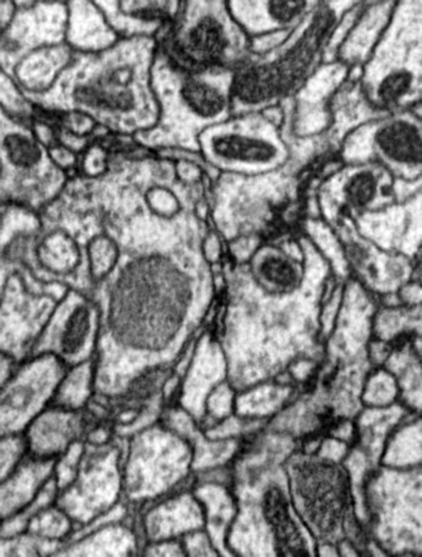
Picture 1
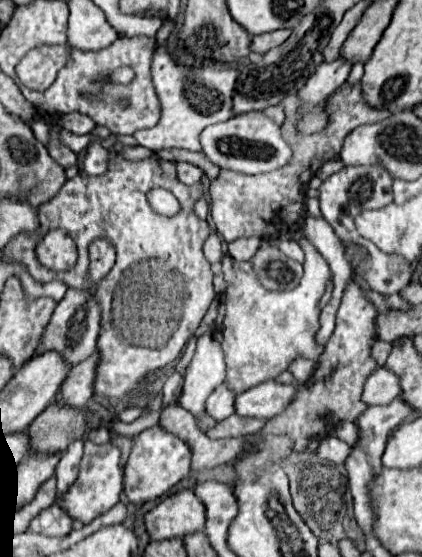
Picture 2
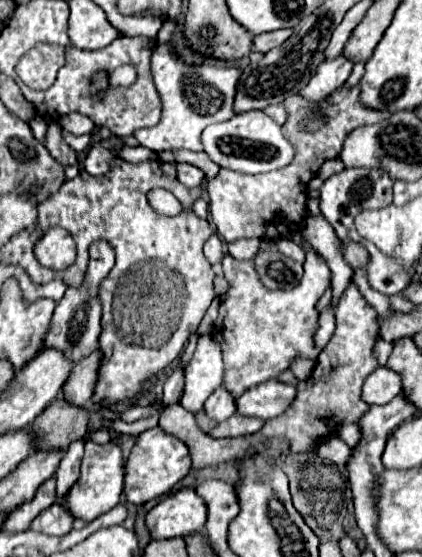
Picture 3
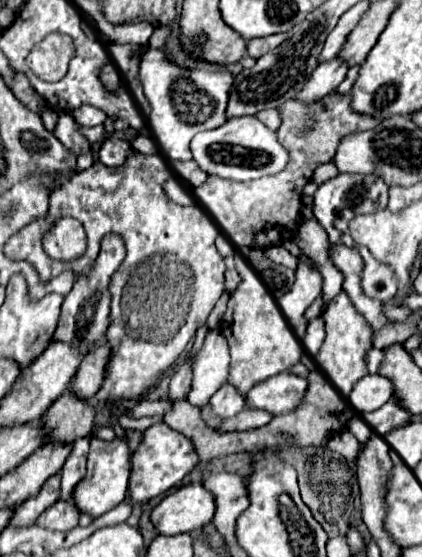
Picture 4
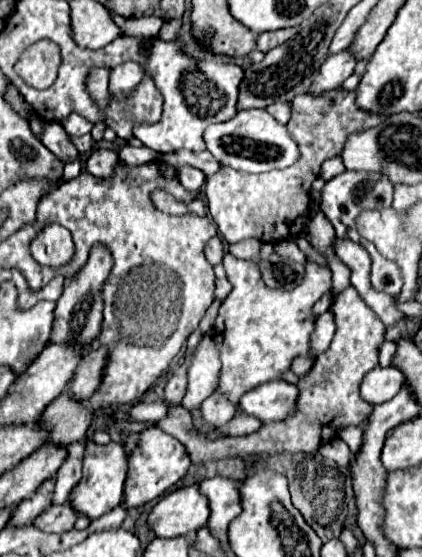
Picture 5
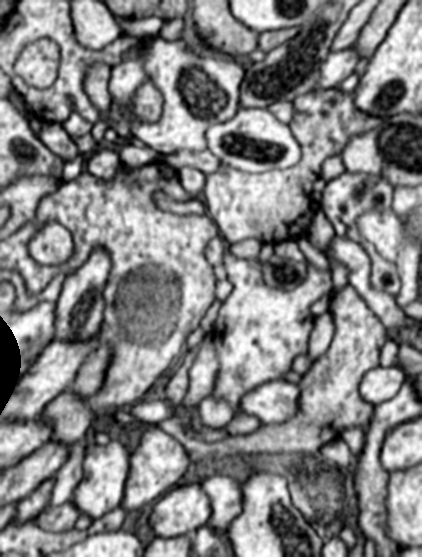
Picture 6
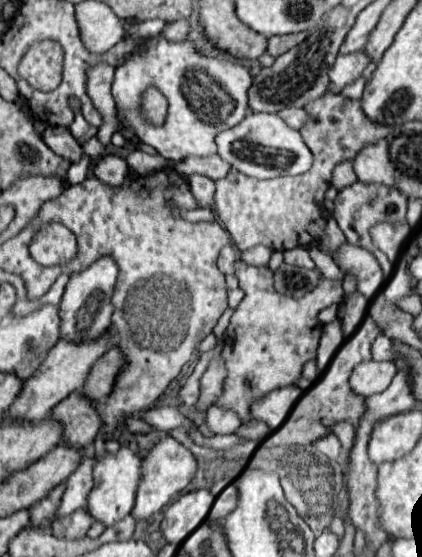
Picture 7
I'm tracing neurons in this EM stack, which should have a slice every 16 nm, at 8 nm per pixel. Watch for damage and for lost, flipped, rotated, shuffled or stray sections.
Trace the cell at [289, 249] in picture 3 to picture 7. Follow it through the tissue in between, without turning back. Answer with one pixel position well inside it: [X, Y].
[300, 257]

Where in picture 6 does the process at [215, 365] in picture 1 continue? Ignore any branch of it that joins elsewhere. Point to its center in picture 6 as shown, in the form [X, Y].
[202, 376]

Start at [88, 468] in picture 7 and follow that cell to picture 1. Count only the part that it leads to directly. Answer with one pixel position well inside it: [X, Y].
[66, 470]

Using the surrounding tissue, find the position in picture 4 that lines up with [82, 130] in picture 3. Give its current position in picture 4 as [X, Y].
[94, 121]

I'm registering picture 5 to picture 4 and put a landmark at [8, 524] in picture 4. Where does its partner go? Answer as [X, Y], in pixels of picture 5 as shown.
[4, 527]

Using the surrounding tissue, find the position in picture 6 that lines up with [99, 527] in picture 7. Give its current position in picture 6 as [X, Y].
[87, 519]

